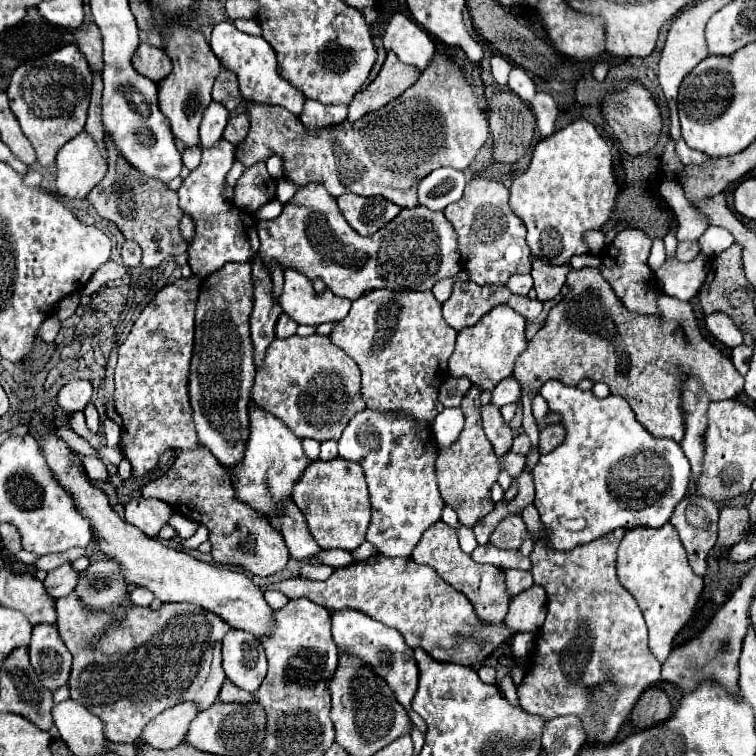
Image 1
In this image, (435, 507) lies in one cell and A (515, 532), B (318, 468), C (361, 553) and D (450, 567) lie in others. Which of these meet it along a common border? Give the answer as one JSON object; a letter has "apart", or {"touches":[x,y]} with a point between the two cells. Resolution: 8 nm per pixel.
{"A":"apart","B":{"touches":[367,489]},"C":{"touches":[372,544]},"D":{"touches":[421,536]}}

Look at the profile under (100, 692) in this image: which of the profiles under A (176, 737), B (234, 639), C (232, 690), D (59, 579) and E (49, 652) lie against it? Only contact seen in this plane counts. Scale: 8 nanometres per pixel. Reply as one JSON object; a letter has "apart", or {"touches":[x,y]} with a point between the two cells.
{"A":{"touches":[165,709]},"B":{"touches":[221,656]},"C":{"touches":[220,689]},"D":{"touches":[64,596]},"E":{"touches":[67,649]}}

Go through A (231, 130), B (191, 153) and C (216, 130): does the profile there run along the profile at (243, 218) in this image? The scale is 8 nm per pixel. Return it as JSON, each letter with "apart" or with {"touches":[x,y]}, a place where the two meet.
{"A":{"touches":[228,141]},"B":{"touches":[199,162]},"C":{"touches":[212,147]}}

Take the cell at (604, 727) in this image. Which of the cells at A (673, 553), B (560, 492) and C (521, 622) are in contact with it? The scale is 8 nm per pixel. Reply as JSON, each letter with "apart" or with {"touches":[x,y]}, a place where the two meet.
{"A":{"touches":[635,600]},"B":{"touches":[582,543]},"C":{"touches":[546,604]}}

